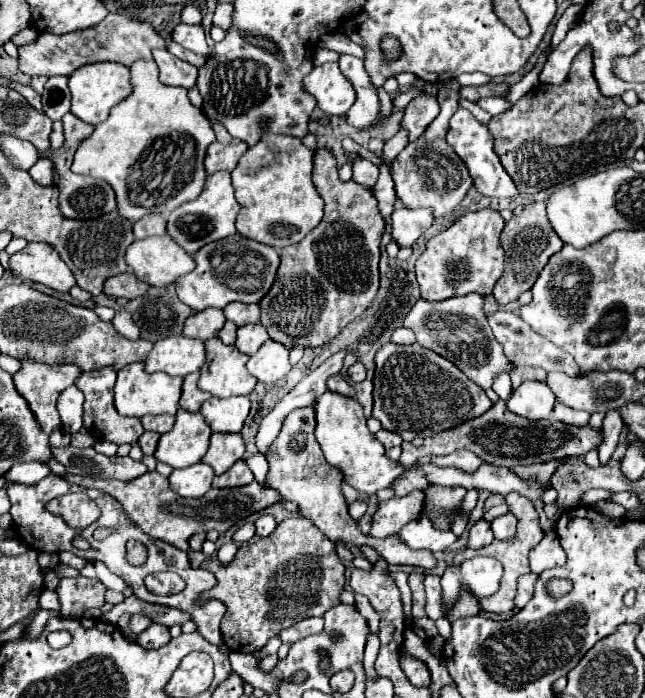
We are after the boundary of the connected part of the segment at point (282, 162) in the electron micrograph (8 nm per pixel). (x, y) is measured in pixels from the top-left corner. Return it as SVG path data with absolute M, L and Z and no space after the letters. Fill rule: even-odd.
M262 131L260 141L248 147L232 171L236 199L242 207L236 219L240 235L282 249L302 241L322 221L324 201L312 183L312 157L314 153L300 139Z

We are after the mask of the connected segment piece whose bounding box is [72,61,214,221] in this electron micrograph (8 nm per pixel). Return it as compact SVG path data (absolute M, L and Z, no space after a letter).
M138 61L130 67L130 71L134 85L132 95L120 101L110 111L110 117L96 125L94 133L80 143L74 155L72 171L106 179L116 191L118 211L124 219L138 221L150 213L162 213L168 217L176 207L200 195L206 183L204 155L208 145L214 141L214 131L202 109L190 103L184 87L168 87L158 81L158 67L154 61Z

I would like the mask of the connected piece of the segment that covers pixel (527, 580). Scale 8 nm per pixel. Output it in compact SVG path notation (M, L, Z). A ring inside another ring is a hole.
M526 573L522 577L518 577L518 591L516 591L516 607L522 609L534 595L534 583L536 583L536 575L534 573Z

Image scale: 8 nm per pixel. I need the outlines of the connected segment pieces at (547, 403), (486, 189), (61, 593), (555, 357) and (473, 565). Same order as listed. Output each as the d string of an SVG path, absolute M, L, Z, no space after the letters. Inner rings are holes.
M526 381L512 391L508 409L526 419L546 419L554 407L554 393L542 381Z
M458 109L452 119L450 119L450 127L446 133L446 143L452 145L452 149L456 151L456 155L466 163L468 173L472 177L473 186L486 197L514 197L518 195L518 189L514 185L514 181L510 179L510 175L504 171L496 151L494 151L494 137L490 135L488 127L482 125L470 111L466 109Z
M78 575L76 579L60 579L56 589L62 605L62 617L78 619L86 609L100 609L104 605L104 591L106 587L96 581Z
M498 311L498 313L494 313L494 315L488 317L488 323L490 323L492 331L494 331L496 341L502 345L504 355L510 359L510 363L512 363L514 367L536 365L536 367L542 367L542 369L546 369L546 371L564 371L564 373L570 375L570 377L580 375L580 369L578 369L576 361L574 361L570 355L566 355L562 349L558 349L558 347L556 347L554 343L550 343L548 339L540 337L538 333L534 333L532 327L530 327L526 321L522 321L518 315L508 313L508 311Z
M477 556L464 561L460 566L450 566L446 569L446 573L441 577L442 589L444 589L444 601L452 607L456 603L458 591L462 590L462 583L468 586L468 592L471 595L494 595L500 587L500 579L502 579L502 563L496 563L494 557Z

